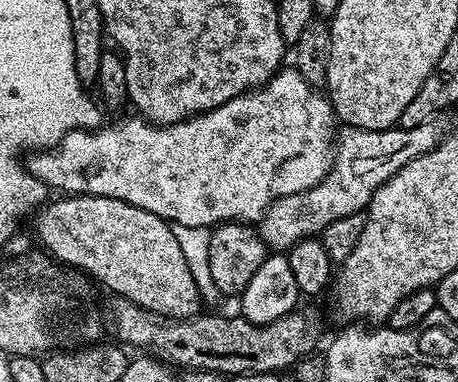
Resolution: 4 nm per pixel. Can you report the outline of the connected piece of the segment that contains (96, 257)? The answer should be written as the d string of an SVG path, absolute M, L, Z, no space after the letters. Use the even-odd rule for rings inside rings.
M69 195L57 197L54 203L46 202L36 212L36 219L37 239L42 243L40 246L56 262L85 272L90 280L97 282L98 279L106 287L106 292L121 295L127 301L147 309L152 315L162 317L192 317L202 310L199 289L187 267L187 256L180 249L172 226L155 213L147 213L147 209L139 209L115 197Z

